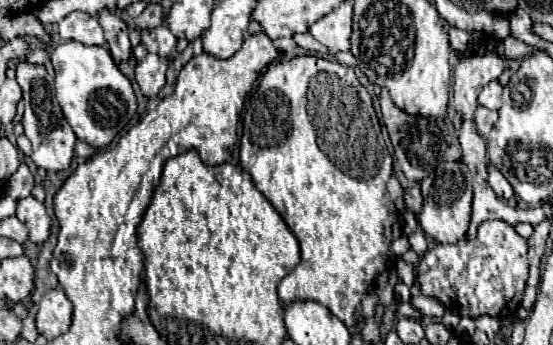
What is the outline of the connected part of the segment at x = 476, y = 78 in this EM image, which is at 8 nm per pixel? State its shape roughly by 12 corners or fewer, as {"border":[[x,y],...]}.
{"border":[[499,55],[461,57],[453,69],[453,103],[471,119],[479,91],[505,69]]}

